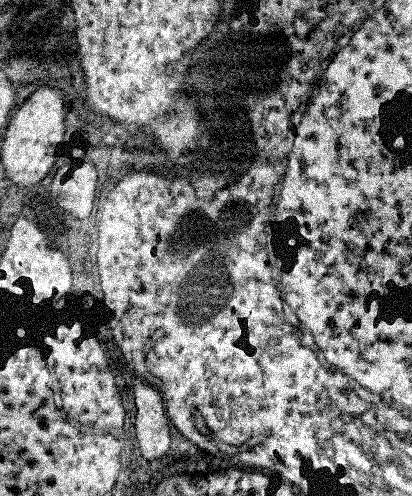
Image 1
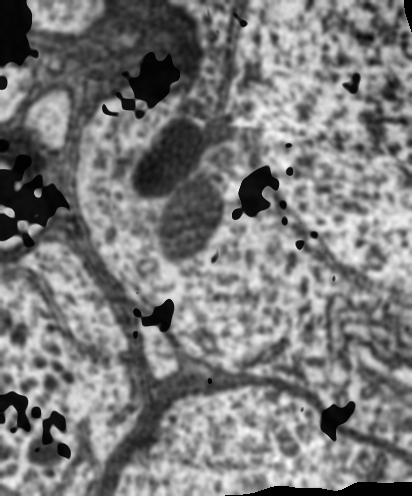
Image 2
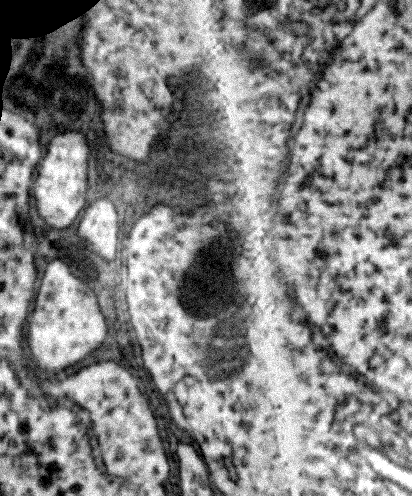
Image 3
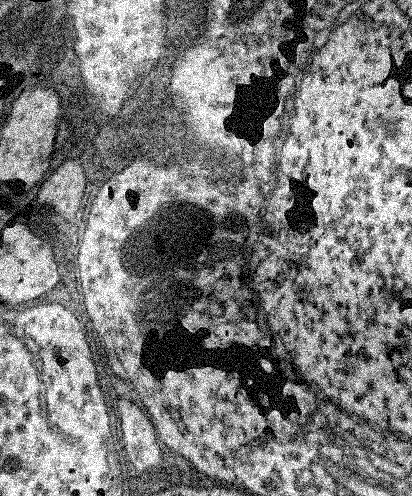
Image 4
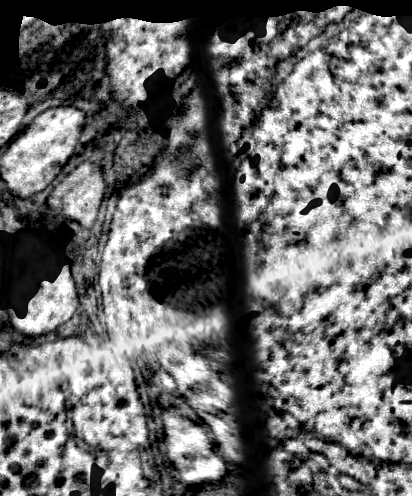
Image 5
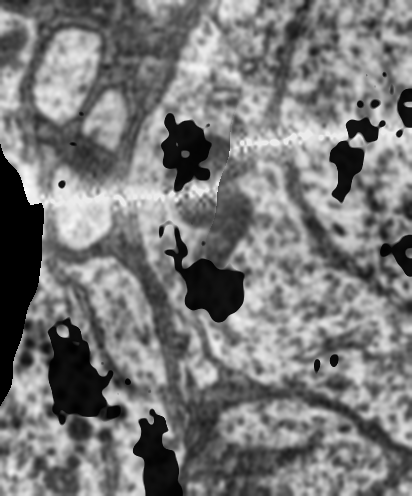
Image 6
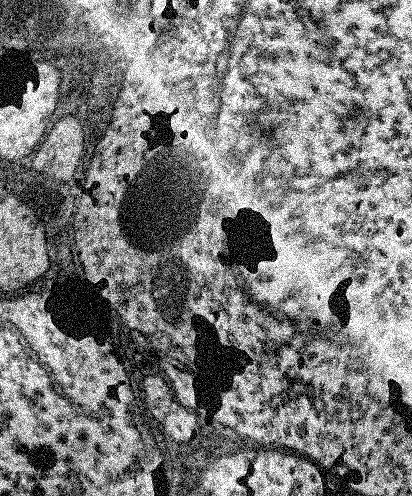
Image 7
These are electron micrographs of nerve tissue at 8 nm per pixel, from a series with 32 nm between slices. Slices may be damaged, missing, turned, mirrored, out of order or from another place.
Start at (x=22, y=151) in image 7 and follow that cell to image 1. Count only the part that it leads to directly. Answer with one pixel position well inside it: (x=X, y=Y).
(x=35, y=140)

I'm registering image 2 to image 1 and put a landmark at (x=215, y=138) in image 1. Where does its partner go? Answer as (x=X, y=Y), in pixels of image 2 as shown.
(x=166, y=40)

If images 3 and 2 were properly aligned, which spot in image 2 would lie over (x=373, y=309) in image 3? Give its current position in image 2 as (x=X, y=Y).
(x=368, y=215)

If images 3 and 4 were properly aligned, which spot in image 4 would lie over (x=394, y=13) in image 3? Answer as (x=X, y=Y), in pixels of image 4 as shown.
(x=370, y=28)

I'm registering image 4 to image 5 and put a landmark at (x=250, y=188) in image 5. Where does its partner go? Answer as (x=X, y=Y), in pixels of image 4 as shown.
(x=293, y=157)

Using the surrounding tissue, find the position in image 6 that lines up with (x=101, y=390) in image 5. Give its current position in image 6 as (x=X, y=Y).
(x=125, y=322)

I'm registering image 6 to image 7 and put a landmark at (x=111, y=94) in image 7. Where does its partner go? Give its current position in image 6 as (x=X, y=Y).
(x=159, y=70)

